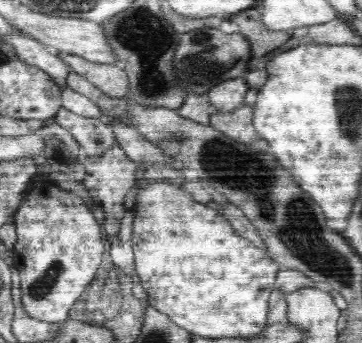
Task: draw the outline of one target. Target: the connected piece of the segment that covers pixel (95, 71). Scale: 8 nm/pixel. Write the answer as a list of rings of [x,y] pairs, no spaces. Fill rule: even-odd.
[[[58,53],[72,68],[72,72],[85,77],[110,97],[124,98],[129,92],[129,77],[117,64],[100,64],[88,61],[79,55]]]

